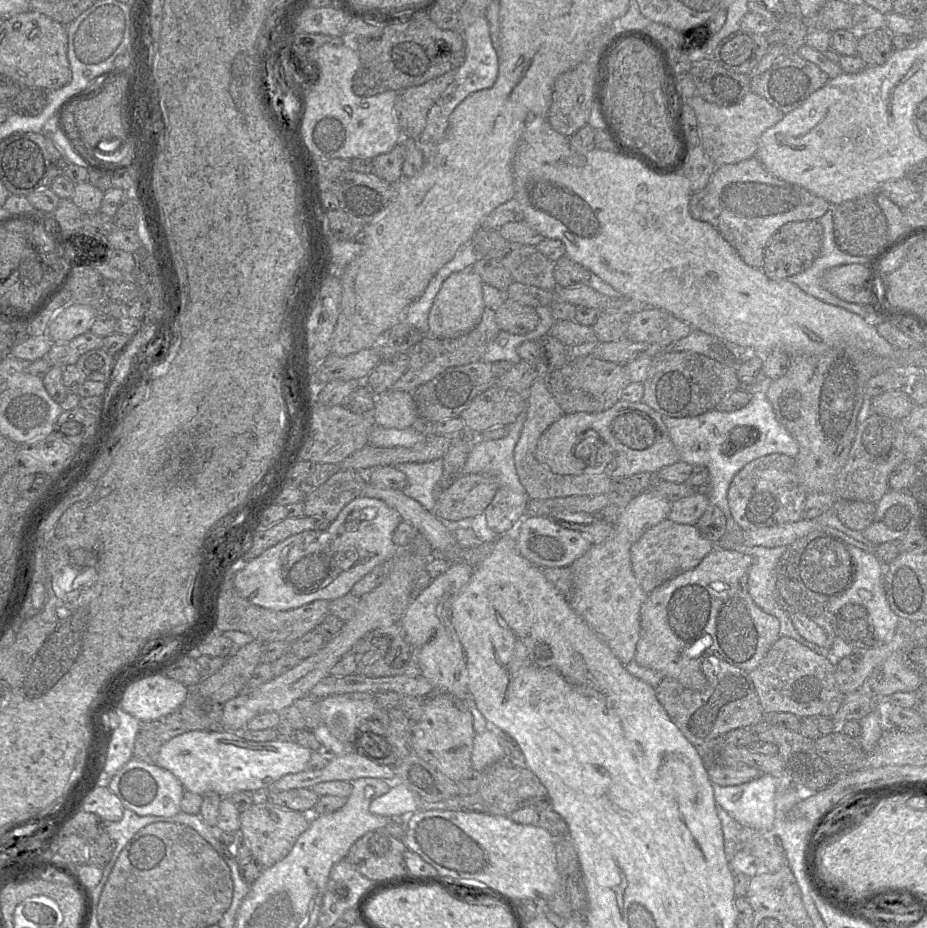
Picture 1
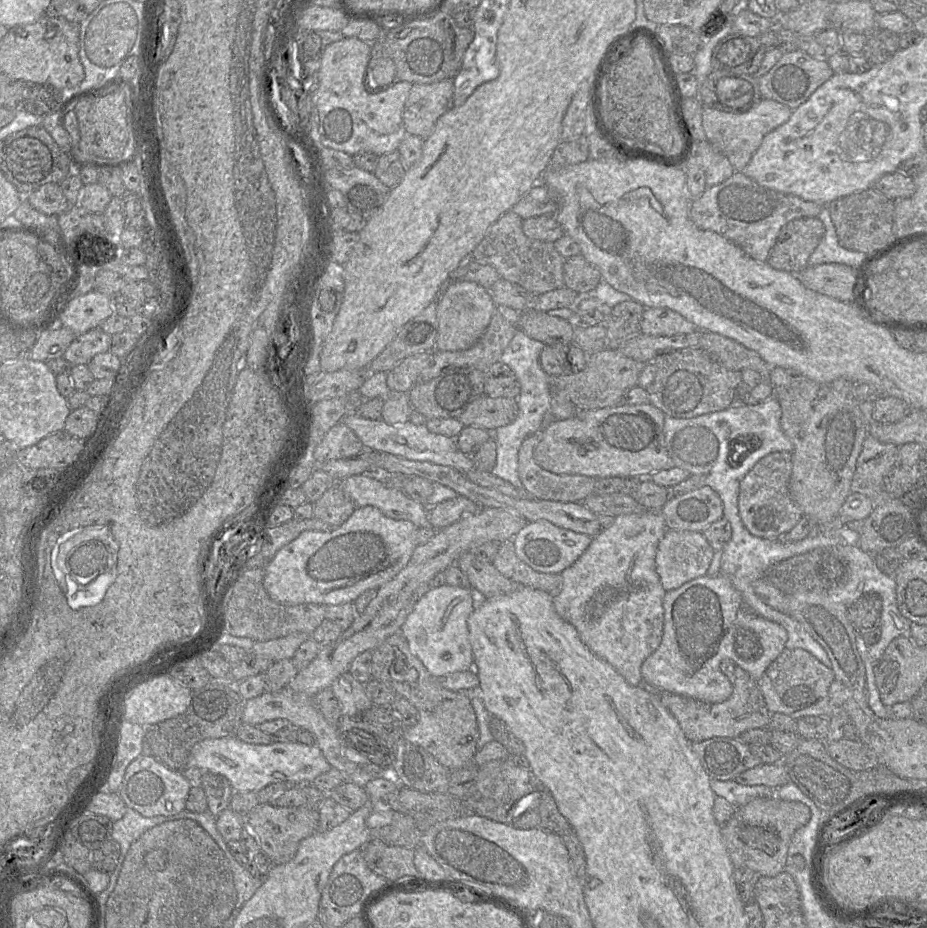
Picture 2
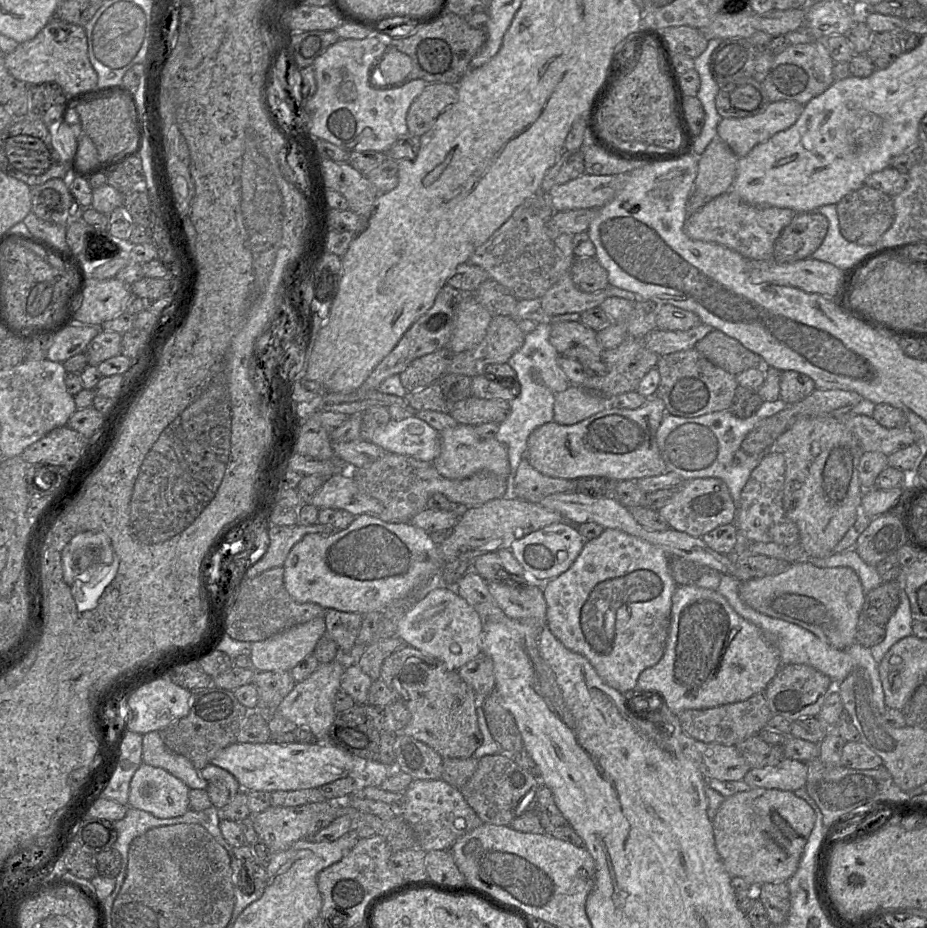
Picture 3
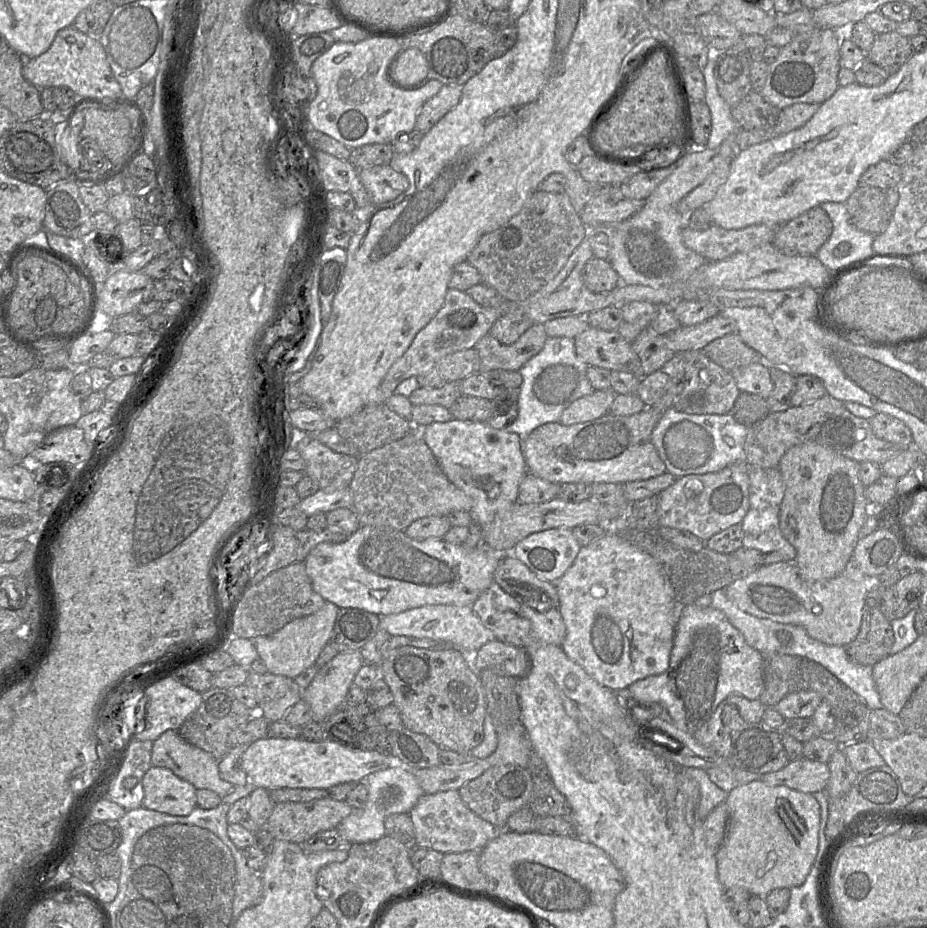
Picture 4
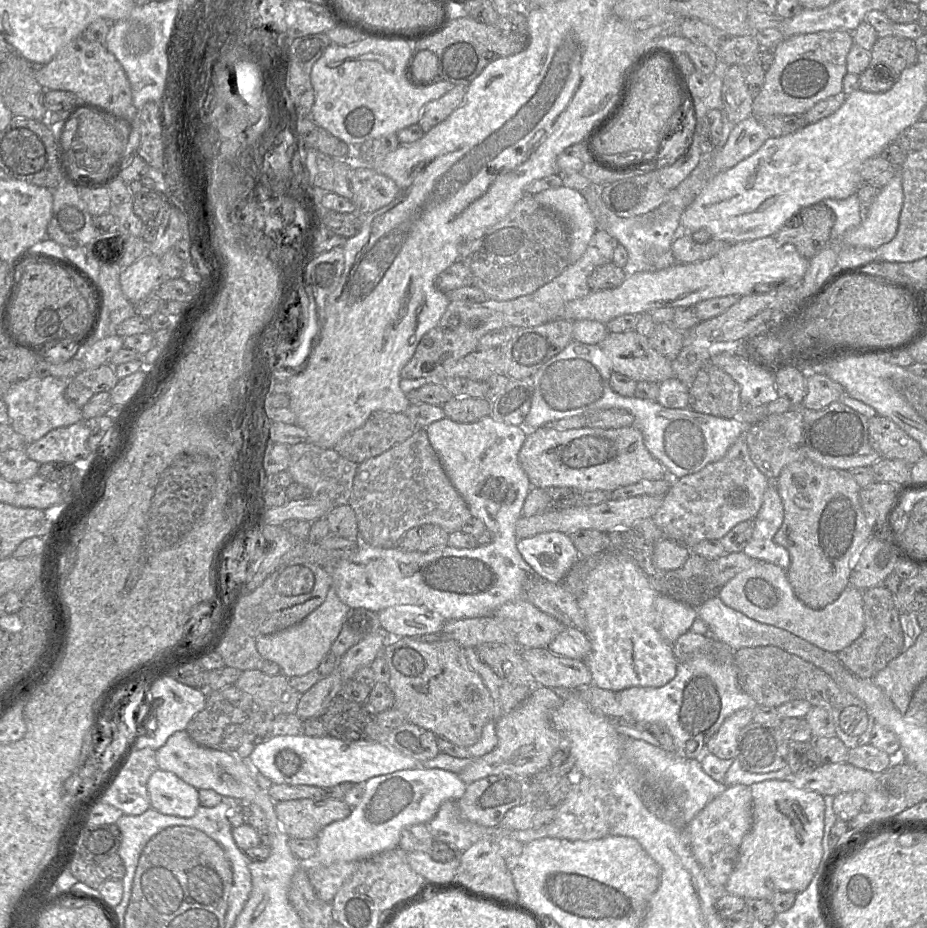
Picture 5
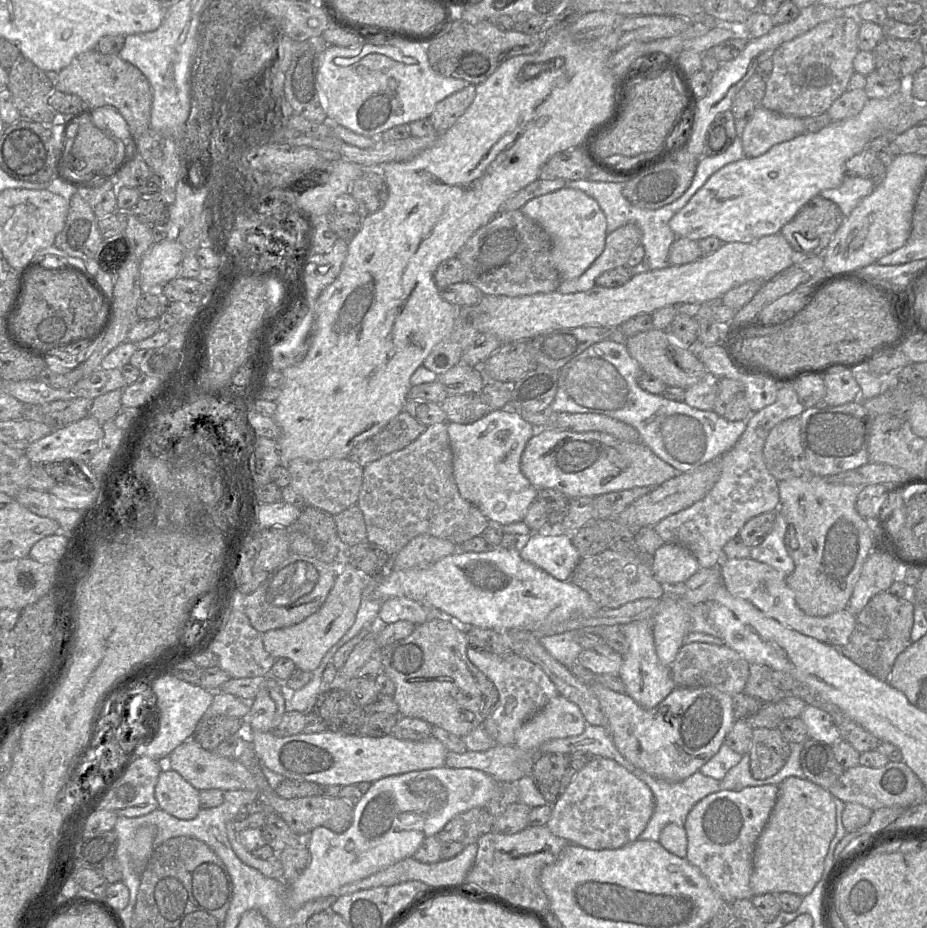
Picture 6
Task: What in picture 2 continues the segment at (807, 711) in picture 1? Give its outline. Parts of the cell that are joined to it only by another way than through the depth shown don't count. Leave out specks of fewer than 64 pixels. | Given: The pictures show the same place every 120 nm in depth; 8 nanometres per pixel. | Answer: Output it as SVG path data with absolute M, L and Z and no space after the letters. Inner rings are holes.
M785 648L756 681L770 714L782 713L797 720L805 716L830 717L835 710L829 700L834 672L801 648Z

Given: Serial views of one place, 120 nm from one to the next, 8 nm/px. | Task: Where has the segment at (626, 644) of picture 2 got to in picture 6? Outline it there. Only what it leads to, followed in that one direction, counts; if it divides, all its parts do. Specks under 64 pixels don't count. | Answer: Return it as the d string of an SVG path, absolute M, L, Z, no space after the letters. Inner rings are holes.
M636 620L620 625L628 650L623 655L623 662L618 677L625 685L626 693L639 706L651 709L661 703L674 689L675 683L671 668L663 665L656 653L650 620Z

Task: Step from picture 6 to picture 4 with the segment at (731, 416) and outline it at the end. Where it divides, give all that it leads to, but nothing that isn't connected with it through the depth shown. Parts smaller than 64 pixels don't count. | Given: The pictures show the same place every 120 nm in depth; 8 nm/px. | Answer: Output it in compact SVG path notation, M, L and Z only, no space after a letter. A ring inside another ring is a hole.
M702 351L677 352L662 371L670 379L679 378L684 382L684 388L674 403L674 408L686 414L728 414L740 393L731 373L711 361Z

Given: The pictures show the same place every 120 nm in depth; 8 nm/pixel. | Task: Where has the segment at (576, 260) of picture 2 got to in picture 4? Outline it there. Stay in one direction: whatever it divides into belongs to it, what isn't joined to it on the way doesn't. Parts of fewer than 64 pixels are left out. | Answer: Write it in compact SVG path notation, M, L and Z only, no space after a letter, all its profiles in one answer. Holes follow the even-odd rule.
M593 257L582 269L582 280L592 292L610 292L621 284L621 279L609 260Z

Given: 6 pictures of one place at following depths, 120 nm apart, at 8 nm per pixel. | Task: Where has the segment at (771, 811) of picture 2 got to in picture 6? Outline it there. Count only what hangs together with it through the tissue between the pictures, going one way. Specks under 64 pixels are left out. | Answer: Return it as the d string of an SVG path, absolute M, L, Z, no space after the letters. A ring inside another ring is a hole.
M805 778L785 779L778 785L775 806L755 845L750 877L753 894L809 894L822 877L836 827L834 797L827 789Z

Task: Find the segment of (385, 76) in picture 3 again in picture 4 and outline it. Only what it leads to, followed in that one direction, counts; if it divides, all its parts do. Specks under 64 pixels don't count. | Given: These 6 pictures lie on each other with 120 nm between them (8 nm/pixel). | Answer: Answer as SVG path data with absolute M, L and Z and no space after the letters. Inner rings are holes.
M418 48L402 49L388 67L388 78L392 84L412 85L428 74L428 62Z

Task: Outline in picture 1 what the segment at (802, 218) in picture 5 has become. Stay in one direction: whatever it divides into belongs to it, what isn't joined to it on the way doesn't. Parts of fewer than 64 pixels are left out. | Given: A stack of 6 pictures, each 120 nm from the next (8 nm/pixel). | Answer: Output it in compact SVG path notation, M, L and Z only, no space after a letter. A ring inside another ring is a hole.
M802 220L782 225L770 238L764 250L762 271L773 280L780 281L807 270L817 258L822 246L822 226L819 220Z

